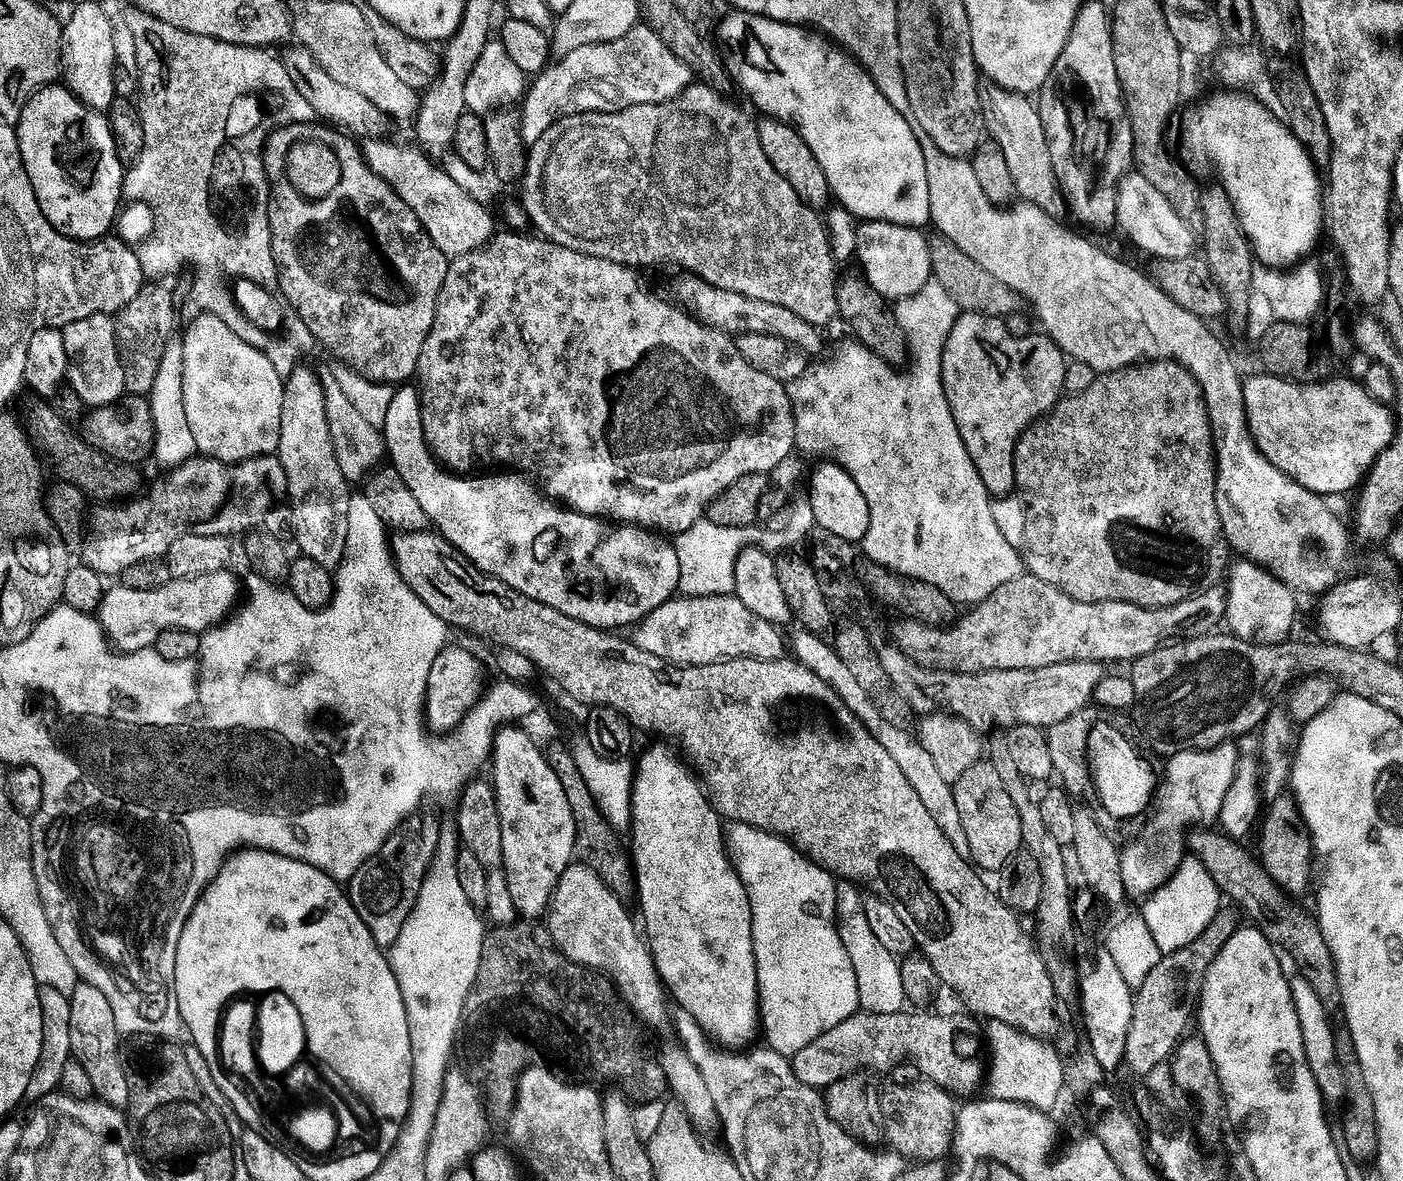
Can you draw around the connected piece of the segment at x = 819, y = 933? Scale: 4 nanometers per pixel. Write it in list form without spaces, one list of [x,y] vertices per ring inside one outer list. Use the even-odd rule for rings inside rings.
[[[752,913],[752,940],[755,942],[754,954],[756,955],[756,969],[758,970],[758,982],[760,983],[760,1024],[762,1036],[766,1039],[767,1047],[777,1051],[778,1054],[789,1058],[798,1054],[800,1050],[809,1046],[816,1038],[838,1026],[840,1022],[855,1015],[860,1008],[860,995],[858,994],[858,978],[854,966],[850,962],[850,954],[846,954],[846,946],[840,937],[840,929],[836,926],[836,916],[760,916]]]

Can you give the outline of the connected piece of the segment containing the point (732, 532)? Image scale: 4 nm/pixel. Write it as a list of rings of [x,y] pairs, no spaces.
[[[707,518],[699,520],[694,526],[677,535],[676,553],[679,558],[679,593],[685,598],[722,597],[736,593],[737,560],[744,549],[751,543],[751,528],[734,528],[718,526]]]

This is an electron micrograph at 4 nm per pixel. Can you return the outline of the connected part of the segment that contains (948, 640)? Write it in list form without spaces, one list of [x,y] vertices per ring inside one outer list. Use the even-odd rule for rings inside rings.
[[[1021,574],[1010,582],[998,586],[986,598],[963,615],[953,626],[929,626],[919,622],[900,622],[894,633],[895,643],[921,668],[950,672],[984,672],[992,670],[1037,670],[1059,663],[1086,662],[1103,666],[1120,664],[1123,660],[1140,660],[1151,652],[1159,653],[1162,646],[1175,636],[1204,638],[1215,633],[1225,623],[1228,594],[1223,587],[1212,588],[1201,596],[1185,598],[1171,608],[1143,608],[1121,600],[1104,600],[1100,604],[1078,602],[1062,590],[1042,582],[1042,578]]]

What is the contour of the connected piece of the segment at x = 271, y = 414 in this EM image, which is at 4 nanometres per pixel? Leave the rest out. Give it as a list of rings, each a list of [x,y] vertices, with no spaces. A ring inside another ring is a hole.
[[[214,316],[199,318],[184,333],[184,363],[178,369],[182,372],[183,401],[197,453],[227,462],[279,453],[286,380],[279,376],[270,358],[242,342],[221,319]]]

